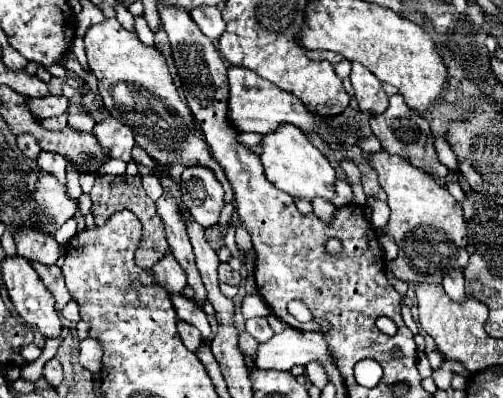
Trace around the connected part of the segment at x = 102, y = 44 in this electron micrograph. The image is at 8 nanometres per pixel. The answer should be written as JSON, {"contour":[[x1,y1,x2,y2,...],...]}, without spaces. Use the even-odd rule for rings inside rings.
{"contour":[[104,19,102,23,92,25,84,35,84,43,88,65,98,77,98,91,104,101,104,107,112,117,120,119,132,129,136,145,162,165,180,163,188,167,192,163,202,163,210,167,226,191,226,203,230,203,234,199,230,181,226,181,224,169,218,165,218,161,210,157,206,141,198,137,190,109,178,97,162,53,156,47,146,47,116,19]]}

